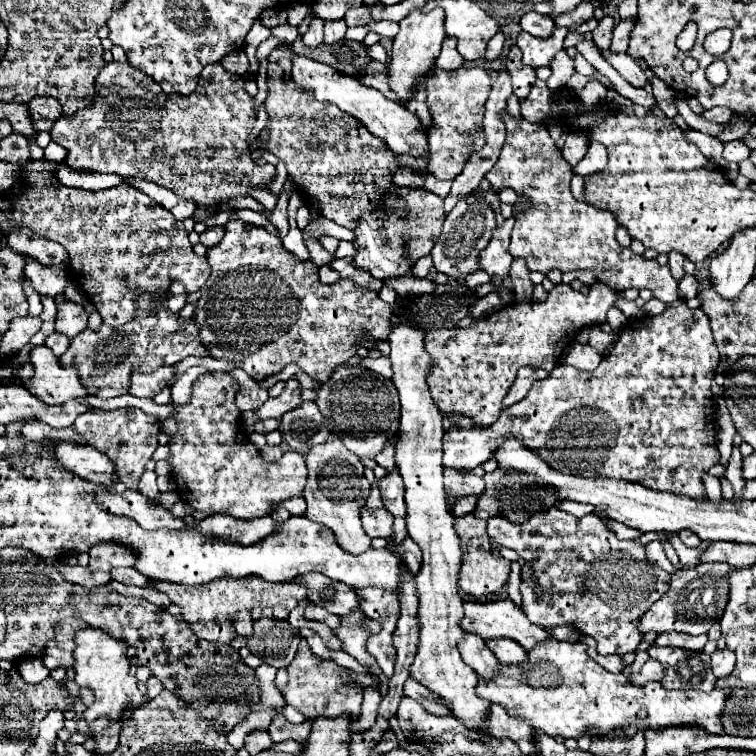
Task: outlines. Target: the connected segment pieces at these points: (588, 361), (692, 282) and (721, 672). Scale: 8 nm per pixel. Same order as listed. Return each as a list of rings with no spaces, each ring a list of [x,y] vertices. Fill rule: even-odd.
[[[582,343],[570,345],[562,357],[562,363],[572,365],[580,371],[594,371],[600,365],[600,361],[602,361],[602,355],[590,345],[582,345]]]
[[[684,275],[680,279],[680,297],[682,299],[692,299],[700,293],[700,281],[694,275]]]
[[[722,649],[712,655],[712,671],[716,677],[730,675],[734,669],[734,663],[736,663],[736,655],[730,649]]]

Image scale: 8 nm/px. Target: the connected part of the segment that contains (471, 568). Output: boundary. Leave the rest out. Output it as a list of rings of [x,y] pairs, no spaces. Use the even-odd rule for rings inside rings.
[[[468,513],[456,519],[456,531],[460,537],[460,547],[462,547],[462,565],[458,573],[460,589],[474,601],[482,601],[484,597],[498,593],[508,581],[510,563],[504,557],[496,557],[492,553],[492,543],[486,533],[486,521],[474,517],[474,513]]]

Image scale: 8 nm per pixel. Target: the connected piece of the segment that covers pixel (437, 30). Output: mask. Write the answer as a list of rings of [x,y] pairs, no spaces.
[[[414,9],[408,17],[404,17],[400,21],[400,33],[394,37],[392,43],[392,57],[390,57],[390,87],[398,93],[398,97],[402,101],[412,97],[412,89],[414,89],[414,81],[420,75],[426,75],[432,69],[432,63],[436,59],[436,55],[440,53],[442,41],[444,41],[446,33],[444,33],[444,9],[432,9],[428,13],[424,13],[422,9]]]

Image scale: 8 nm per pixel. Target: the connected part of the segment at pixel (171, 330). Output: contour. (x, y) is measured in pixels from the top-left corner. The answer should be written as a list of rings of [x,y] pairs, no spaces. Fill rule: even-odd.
[[[140,293],[136,297],[138,313],[132,323],[122,325],[122,329],[110,329],[108,325],[102,325],[100,331],[96,331],[96,333],[86,329],[84,333],[80,333],[80,337],[72,339],[70,349],[60,357],[60,365],[64,365],[64,367],[72,365],[80,373],[80,381],[84,381],[84,387],[88,389],[90,395],[108,399],[108,397],[118,397],[118,395],[128,393],[130,373],[134,373],[134,371],[152,373],[158,367],[174,365],[188,355],[196,355],[196,357],[208,355],[208,351],[204,349],[204,345],[198,339],[200,327],[194,321],[178,323],[176,321],[178,315],[168,309],[162,309],[162,307],[152,311],[156,307],[156,303],[164,301],[166,297],[168,295]],[[98,345],[108,345],[114,349],[112,349],[112,353],[102,357],[102,353],[98,353]]]

